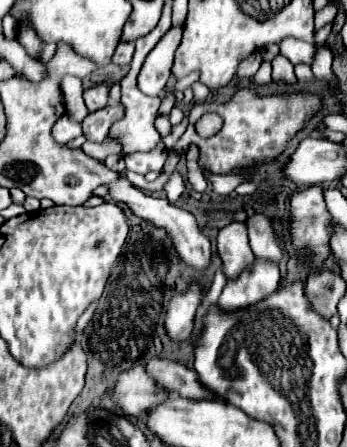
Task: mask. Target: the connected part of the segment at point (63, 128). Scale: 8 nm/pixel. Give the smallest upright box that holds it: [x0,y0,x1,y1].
[52,115,82,143]

